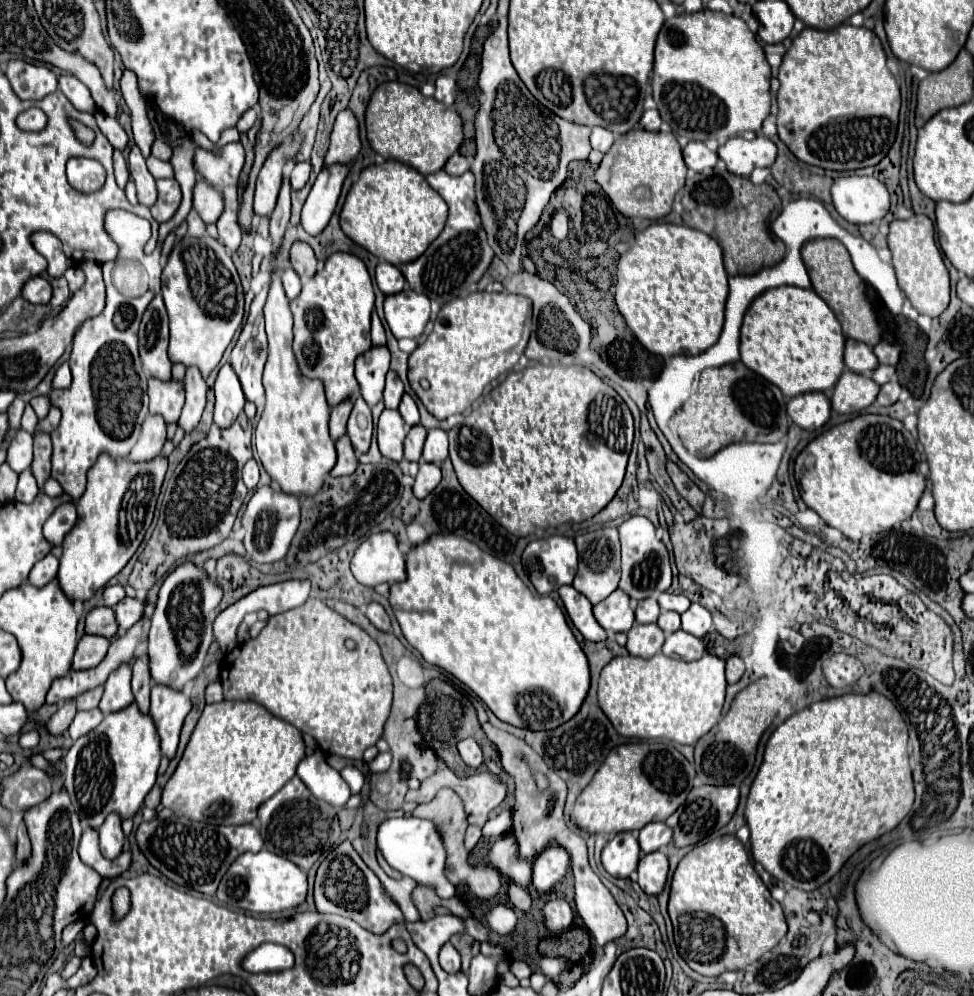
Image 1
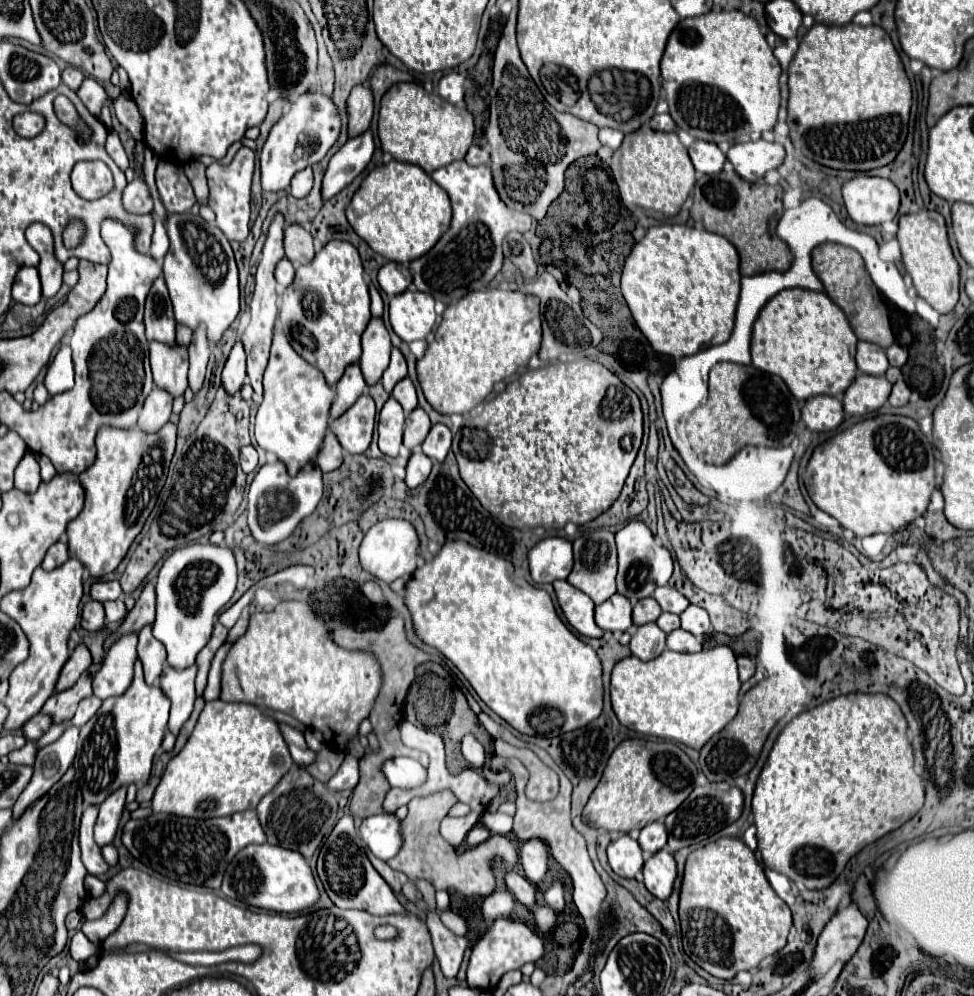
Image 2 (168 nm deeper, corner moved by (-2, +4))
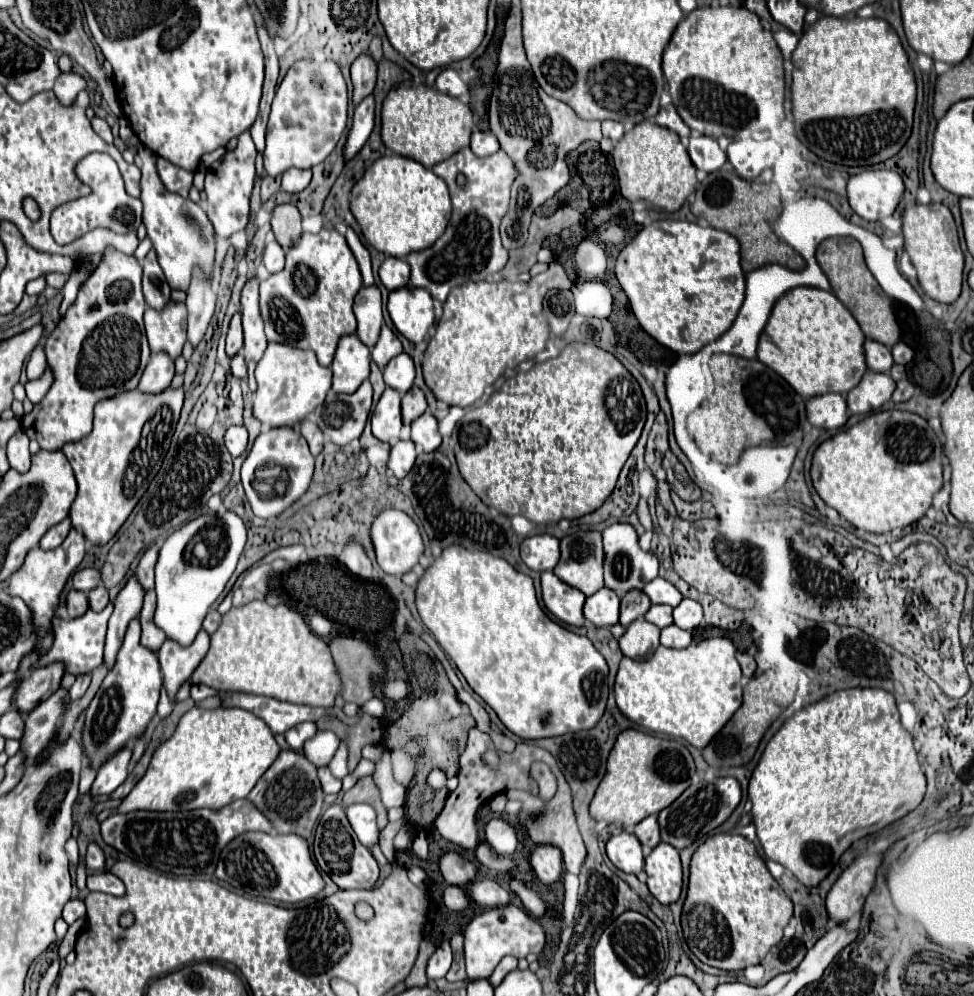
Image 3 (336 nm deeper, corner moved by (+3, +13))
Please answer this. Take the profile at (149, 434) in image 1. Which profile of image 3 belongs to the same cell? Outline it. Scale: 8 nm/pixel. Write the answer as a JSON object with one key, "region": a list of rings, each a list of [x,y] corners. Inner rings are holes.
{"region":[[[159,351],[159,355],[151,355],[139,381],[139,391],[143,393],[165,391],[171,385],[173,375],[175,375],[175,363],[171,361],[169,355],[163,355],[163,351]]]}

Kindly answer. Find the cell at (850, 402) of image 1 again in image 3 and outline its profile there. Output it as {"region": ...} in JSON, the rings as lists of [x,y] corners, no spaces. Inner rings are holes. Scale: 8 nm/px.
{"region":[[[867,371],[861,383],[847,395],[847,405],[855,415],[873,413],[891,399],[895,387],[895,381],[887,373]]]}

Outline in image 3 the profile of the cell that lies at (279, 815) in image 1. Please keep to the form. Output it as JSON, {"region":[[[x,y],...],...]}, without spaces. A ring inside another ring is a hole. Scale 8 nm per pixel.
{"region":[[[283,749],[273,765],[251,789],[247,799],[259,811],[263,811],[263,815],[267,815],[277,833],[295,833],[309,839],[323,809],[323,791],[317,779],[317,767],[309,763],[301,753]]]}

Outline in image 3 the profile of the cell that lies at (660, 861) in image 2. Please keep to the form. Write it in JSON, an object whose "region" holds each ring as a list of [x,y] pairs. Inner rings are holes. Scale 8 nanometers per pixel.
{"region":[[[659,843],[645,859],[647,887],[653,897],[671,905],[681,897],[683,891],[683,867],[679,859],[679,851],[667,843]]]}

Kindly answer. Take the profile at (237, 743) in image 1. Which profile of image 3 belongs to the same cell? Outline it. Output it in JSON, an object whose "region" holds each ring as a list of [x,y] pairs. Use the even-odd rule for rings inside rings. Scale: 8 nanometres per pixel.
{"region":[[[189,709],[173,733],[171,739],[161,743],[153,759],[145,771],[145,775],[137,781],[131,793],[117,807],[119,813],[131,811],[191,811],[191,809],[221,809],[235,799],[243,799],[255,787],[257,779],[269,769],[269,765],[279,755],[279,745],[271,733],[271,729],[255,715],[245,709]]]}

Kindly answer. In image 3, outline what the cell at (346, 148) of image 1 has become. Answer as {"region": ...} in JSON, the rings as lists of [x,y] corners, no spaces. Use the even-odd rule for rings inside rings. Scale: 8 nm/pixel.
{"region":[[[363,53],[351,65],[351,81],[353,81],[353,103],[359,105],[363,97],[371,95],[377,81],[377,61]]]}

